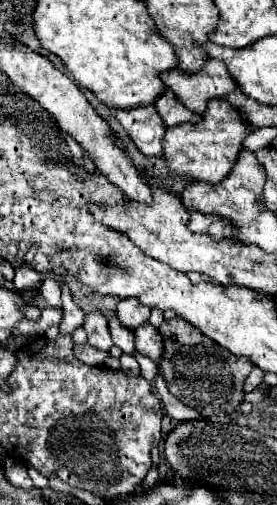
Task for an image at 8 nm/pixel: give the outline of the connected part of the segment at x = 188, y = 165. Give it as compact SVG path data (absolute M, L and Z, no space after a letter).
M212 99L202 113L198 123L184 123L176 127L168 127L162 139L164 145L164 161L172 175L192 177L196 181L212 181L218 183L236 161L236 155L242 149L244 137L250 133L248 123L230 107L224 99Z

